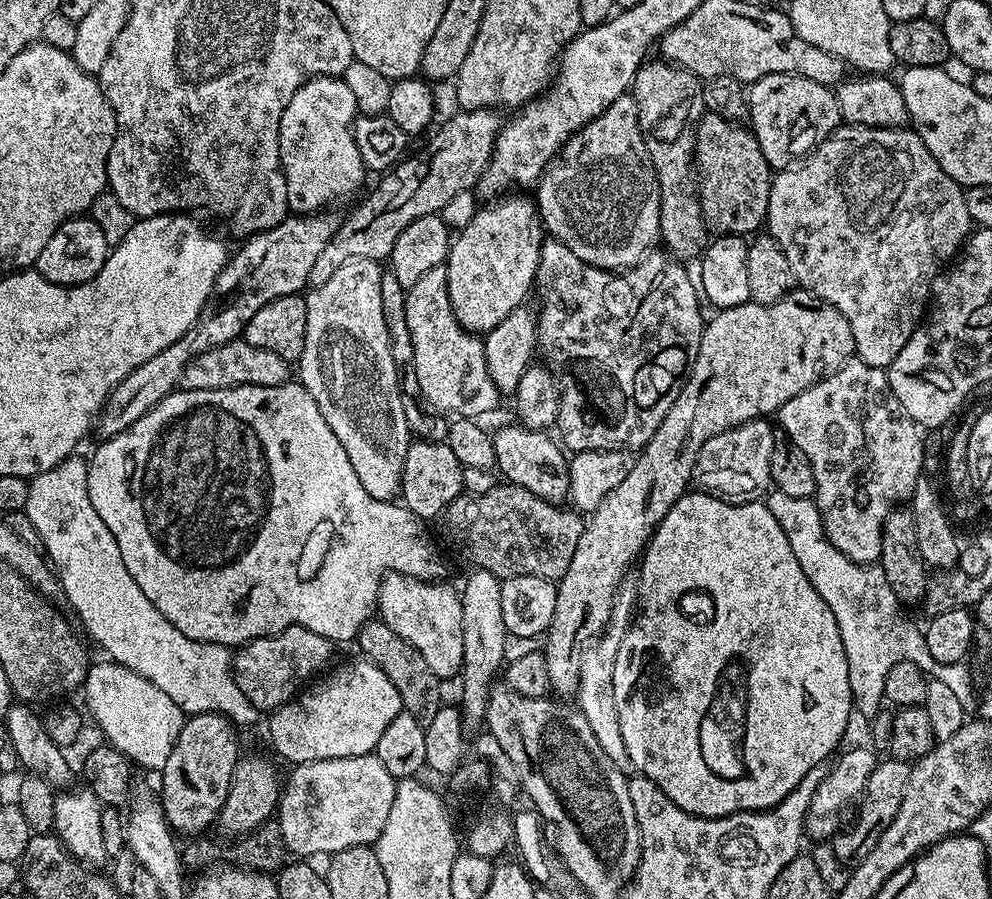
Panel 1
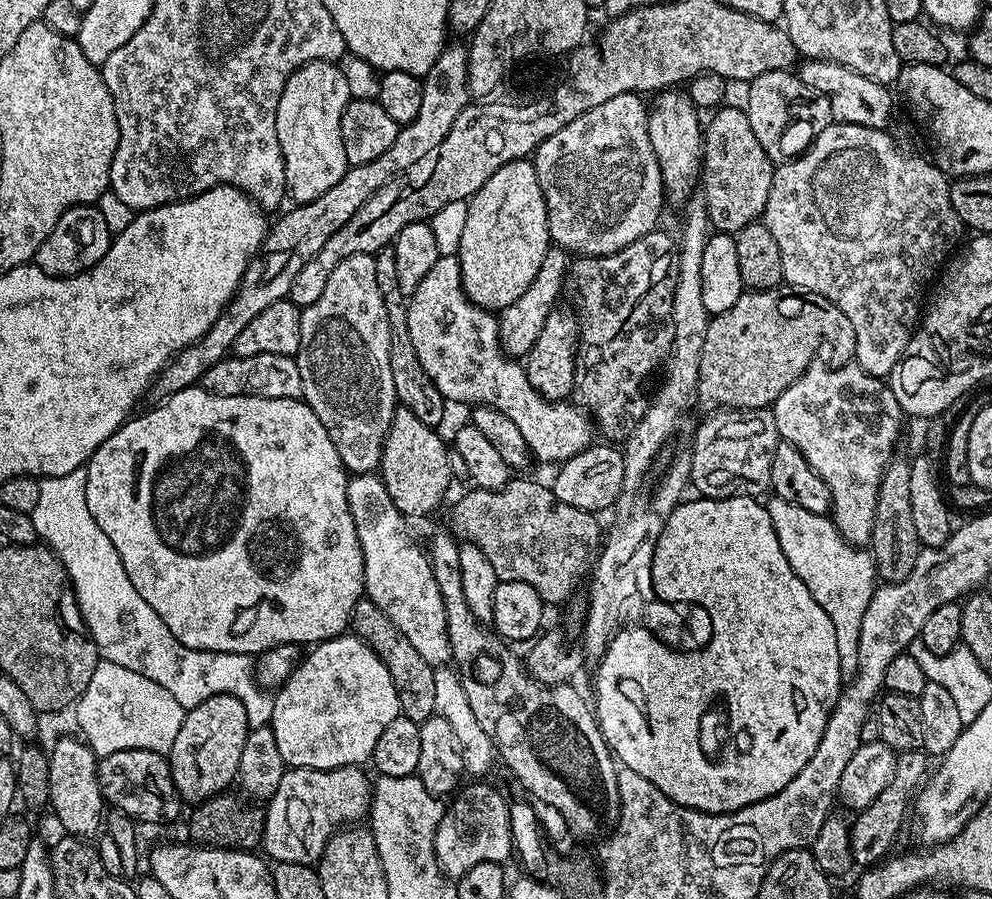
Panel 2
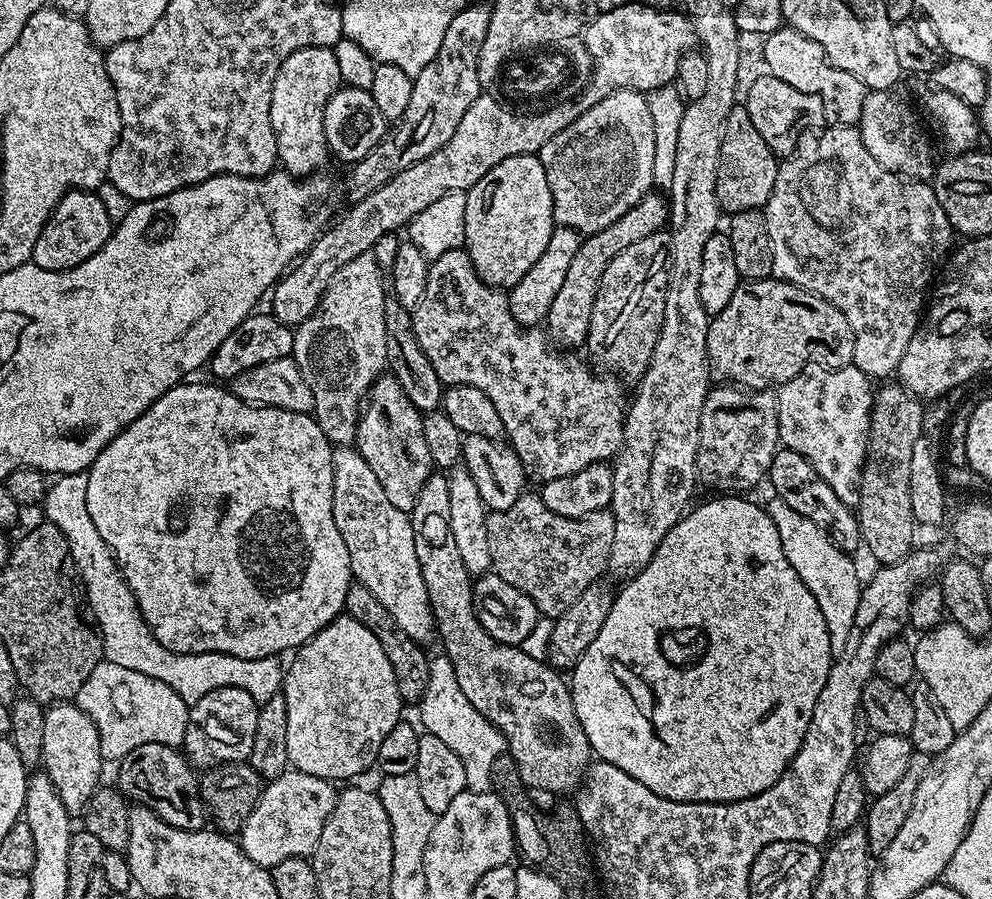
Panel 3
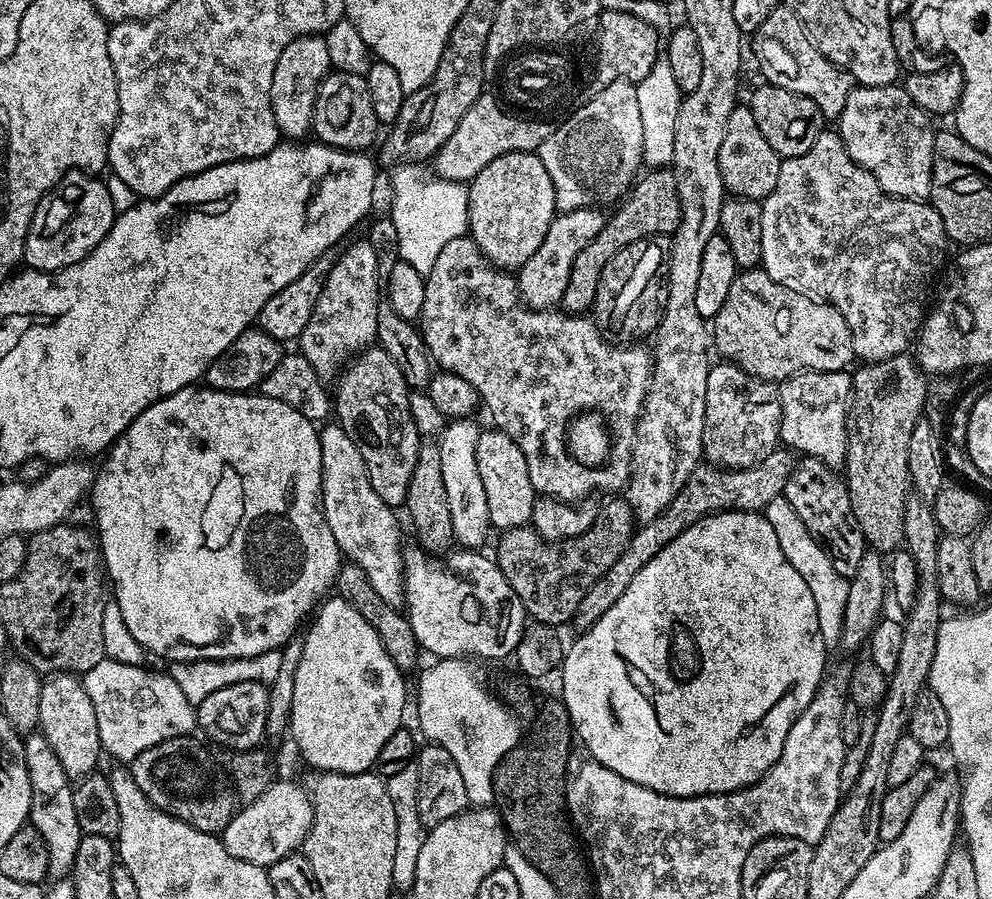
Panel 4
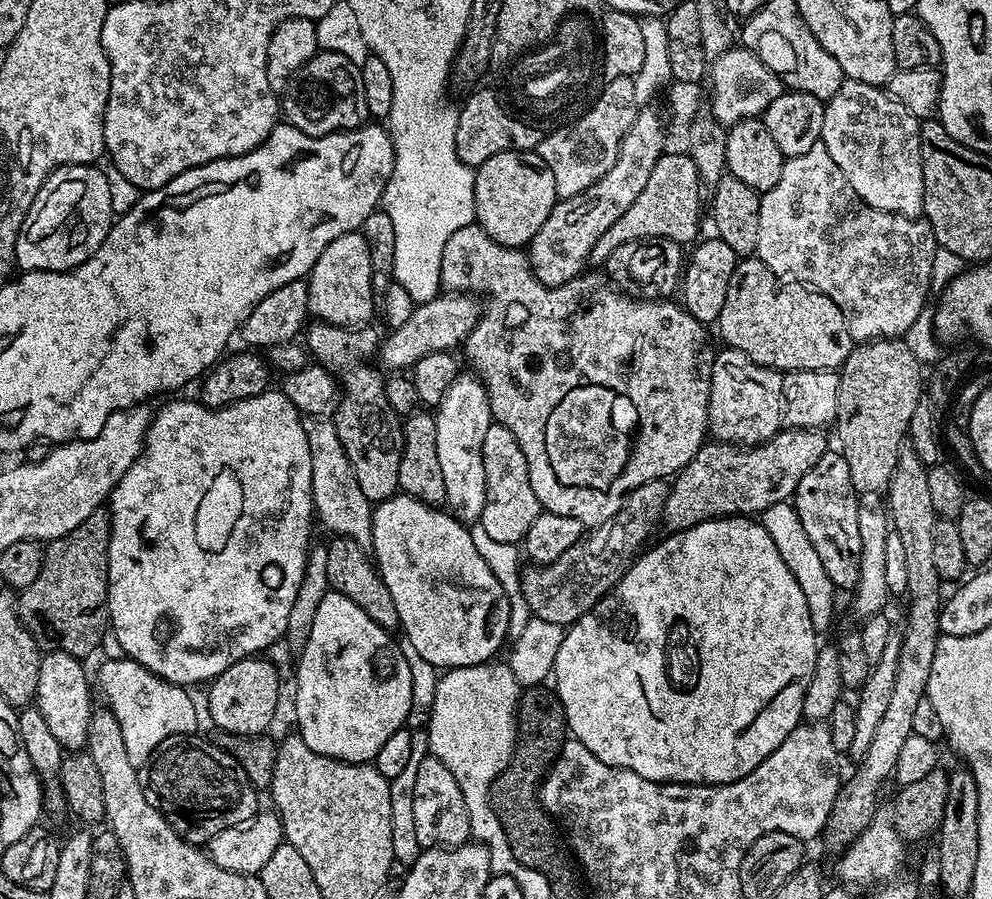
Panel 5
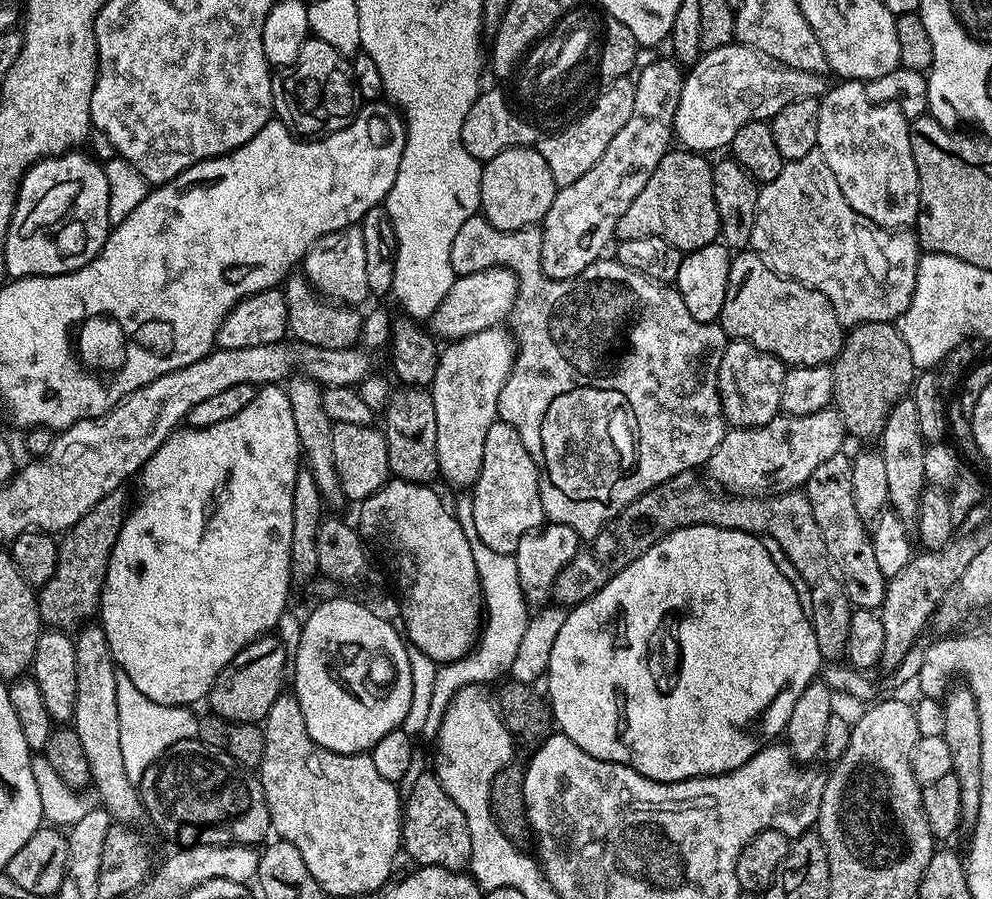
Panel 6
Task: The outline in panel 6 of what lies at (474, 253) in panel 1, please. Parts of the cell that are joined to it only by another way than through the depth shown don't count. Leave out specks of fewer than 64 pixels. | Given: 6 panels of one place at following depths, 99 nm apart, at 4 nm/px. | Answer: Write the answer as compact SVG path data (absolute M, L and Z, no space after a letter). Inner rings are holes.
M534 146L527 148L507 148L494 158L483 161L482 182L480 183L480 212L498 230L513 232L523 228L539 225L557 194L554 174L550 174L550 166L546 166L546 158Z

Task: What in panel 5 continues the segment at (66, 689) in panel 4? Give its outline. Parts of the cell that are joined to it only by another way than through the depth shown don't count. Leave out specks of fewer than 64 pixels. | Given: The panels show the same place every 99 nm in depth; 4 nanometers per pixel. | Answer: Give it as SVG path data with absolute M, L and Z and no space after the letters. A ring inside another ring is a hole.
M48 650L41 655L38 666L38 690L34 706L42 710L42 718L46 718L48 729L65 750L80 750L87 745L90 718L94 711L88 672L80 664L83 663L79 656Z

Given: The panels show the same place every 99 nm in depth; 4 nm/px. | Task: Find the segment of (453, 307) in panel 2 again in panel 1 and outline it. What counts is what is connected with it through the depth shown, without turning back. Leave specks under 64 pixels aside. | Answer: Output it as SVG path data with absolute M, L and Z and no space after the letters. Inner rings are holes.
M444 264L422 274L407 293L406 326L410 326L410 342L414 346L410 366L416 372L422 394L441 413L456 412L452 414L460 418L480 418L483 412L498 407L502 393L494 386L486 368L484 341L458 322L450 306Z

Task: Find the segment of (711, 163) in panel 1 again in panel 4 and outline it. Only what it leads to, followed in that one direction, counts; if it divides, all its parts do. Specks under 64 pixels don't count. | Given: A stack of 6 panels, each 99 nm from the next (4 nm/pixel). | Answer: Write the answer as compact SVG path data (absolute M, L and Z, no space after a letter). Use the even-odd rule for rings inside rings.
M737 106L726 122L726 134L722 134L722 150L718 150L718 170L722 174L725 193L751 200L763 201L778 182L781 157L766 142L751 107Z

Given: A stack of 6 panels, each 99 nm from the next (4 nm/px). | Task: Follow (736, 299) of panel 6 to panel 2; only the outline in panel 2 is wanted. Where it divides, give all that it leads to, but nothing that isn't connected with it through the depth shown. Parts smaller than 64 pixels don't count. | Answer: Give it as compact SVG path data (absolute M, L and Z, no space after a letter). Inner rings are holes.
M791 286L745 290L730 310L709 319L698 366L696 399L699 407L704 407L704 410L769 407L776 403L782 390L817 363L816 355L820 355L824 359L821 361L829 368L841 368L856 355L854 326L850 326L850 318L846 318L834 302Z

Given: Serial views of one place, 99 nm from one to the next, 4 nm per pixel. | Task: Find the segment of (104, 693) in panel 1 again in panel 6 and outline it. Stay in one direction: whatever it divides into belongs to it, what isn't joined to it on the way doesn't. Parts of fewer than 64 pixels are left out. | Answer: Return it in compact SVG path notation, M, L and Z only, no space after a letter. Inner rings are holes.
M117 671L118 682L118 722L122 729L122 766L126 766L126 774L134 782L146 774L146 770L163 752L170 750L183 740L195 740L201 735L202 724L188 706L166 706L154 702L130 682L130 678L122 671Z

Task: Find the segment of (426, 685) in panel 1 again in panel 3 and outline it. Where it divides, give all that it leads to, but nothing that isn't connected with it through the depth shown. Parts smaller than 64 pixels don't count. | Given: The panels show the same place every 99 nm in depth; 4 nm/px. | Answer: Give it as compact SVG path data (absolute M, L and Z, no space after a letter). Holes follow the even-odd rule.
M358 582L352 583L350 590L346 590L343 611L350 618L362 622L362 626L366 626L366 630L370 630L374 638L378 638L386 659L390 661L390 670L394 670L394 682L398 682L401 701L405 705L419 705L426 694L426 682L430 682L429 653L424 653L425 649L421 644L410 638L410 634L406 634L406 630L398 626L398 622L394 622L390 610L386 610L386 606L382 606L382 602L378 602L378 598L374 598L374 594L370 594L370 590L366 590L366 586Z

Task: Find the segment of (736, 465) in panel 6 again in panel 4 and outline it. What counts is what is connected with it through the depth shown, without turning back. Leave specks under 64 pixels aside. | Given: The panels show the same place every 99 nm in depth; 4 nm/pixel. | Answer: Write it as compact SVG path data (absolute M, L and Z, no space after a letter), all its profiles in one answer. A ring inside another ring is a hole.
M777 450L749 468L717 468L715 464L707 462L697 464L690 478L686 478L686 486L678 490L674 502L670 502L670 506L666 506L666 510L662 510L658 518L640 524L633 531L632 540L618 562L614 562L614 566L610 566L610 570L606 570L606 574L602 574L602 578L598 578L598 582L590 586L586 598L582 598L570 621L571 627L576 627L577 633L592 628L594 622L598 622L598 618L602 618L602 614L606 614L606 610L610 610L610 606L614 606L614 602L618 602L618 598L626 594L626 586L634 582L634 574L638 574L638 570L642 570L642 566L646 566L646 562L650 562L650 558L654 558L658 550L670 546L670 542L674 542L674 538L678 538L682 530L694 526L694 522L716 512L763 513L767 504L774 502L774 498L783 496L784 487L796 462L797 457L791 451Z

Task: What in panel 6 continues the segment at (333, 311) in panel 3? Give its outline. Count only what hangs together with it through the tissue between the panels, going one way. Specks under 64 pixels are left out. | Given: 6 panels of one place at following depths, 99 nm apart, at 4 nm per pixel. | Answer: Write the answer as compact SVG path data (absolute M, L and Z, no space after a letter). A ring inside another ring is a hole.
M358 226L334 230L315 240L302 261L302 272L319 293L341 305L360 306L368 296L368 272L366 242Z

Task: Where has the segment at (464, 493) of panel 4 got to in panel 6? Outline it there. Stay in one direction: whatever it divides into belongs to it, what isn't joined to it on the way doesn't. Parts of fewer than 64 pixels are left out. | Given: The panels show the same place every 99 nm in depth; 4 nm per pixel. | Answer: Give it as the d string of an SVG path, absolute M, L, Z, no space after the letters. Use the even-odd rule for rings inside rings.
M497 326L495 328L487 328L482 330L478 334L470 334L468 337L462 337L460 340L453 340L447 345L448 349L439 353L439 360L437 362L436 373L433 376L432 383L430 385L430 391L432 393L432 401L434 402L434 414L436 415L436 421L438 422L438 466L440 467L439 475L443 476L468 476L468 478L474 478L480 473L480 467L482 466L482 450L486 446L486 430L490 430L490 426L496 419L496 407L498 406L498 394L502 394L502 386L506 382L506 378L510 374L512 369L512 362L516 359L516 353L518 351L518 345L509 329L504 326Z

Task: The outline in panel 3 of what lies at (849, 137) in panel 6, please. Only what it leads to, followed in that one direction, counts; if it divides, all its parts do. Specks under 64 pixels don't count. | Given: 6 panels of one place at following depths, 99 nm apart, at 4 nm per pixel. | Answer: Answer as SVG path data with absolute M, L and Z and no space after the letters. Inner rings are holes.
M888 89L869 93L863 104L858 131L863 144L884 169L921 182L935 175L936 158L932 156L930 140L915 110L897 91Z

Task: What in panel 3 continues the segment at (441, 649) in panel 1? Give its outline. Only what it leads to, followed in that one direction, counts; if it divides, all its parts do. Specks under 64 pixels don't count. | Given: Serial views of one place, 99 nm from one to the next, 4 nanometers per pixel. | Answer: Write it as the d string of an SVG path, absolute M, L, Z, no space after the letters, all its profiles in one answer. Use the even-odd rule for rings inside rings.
M336 446L332 450L332 465L334 466L334 522L342 533L342 542L346 542L346 550L350 554L352 575L414 638L421 646L427 645L427 640L436 632L436 619L432 613L432 603L426 594L426 582L422 582L422 570L418 566L418 554L414 554L414 530L409 513L398 510L398 506L386 498L386 490L378 483L378 477L370 466L366 466L366 458L352 446Z

